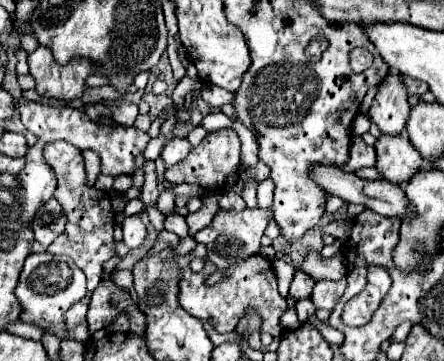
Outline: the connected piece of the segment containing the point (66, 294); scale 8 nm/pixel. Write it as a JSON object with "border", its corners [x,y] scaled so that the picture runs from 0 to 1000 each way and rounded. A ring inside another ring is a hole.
{"border":[[[108,695],[68,701],[54,723],[54,745],[45,756],[45,784],[36,795],[36,823],[54,850],[54,895],[77,895],[99,917],[117,917],[140,939],[144,928],[144,867],[194,817],[194,767],[167,734],[153,706],[122,706]]]}

